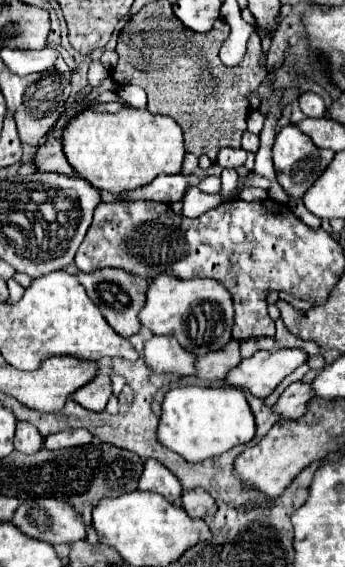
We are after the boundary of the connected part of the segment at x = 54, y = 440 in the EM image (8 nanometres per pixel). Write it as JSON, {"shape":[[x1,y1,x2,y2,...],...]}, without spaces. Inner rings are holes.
{"shape":[[73,428,73,430,63,430,57,434,51,434,45,438,45,448,49,450,59,450,59,448,71,448,71,446,81,446,89,444,93,440,93,434,85,428]]}

